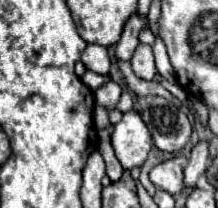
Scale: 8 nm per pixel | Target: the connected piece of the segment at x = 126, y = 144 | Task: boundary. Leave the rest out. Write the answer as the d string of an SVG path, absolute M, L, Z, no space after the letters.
M127 112L123 114L123 120L115 126L111 134L111 144L123 170L131 172L133 168L141 168L147 160L153 138L141 116L137 112Z

